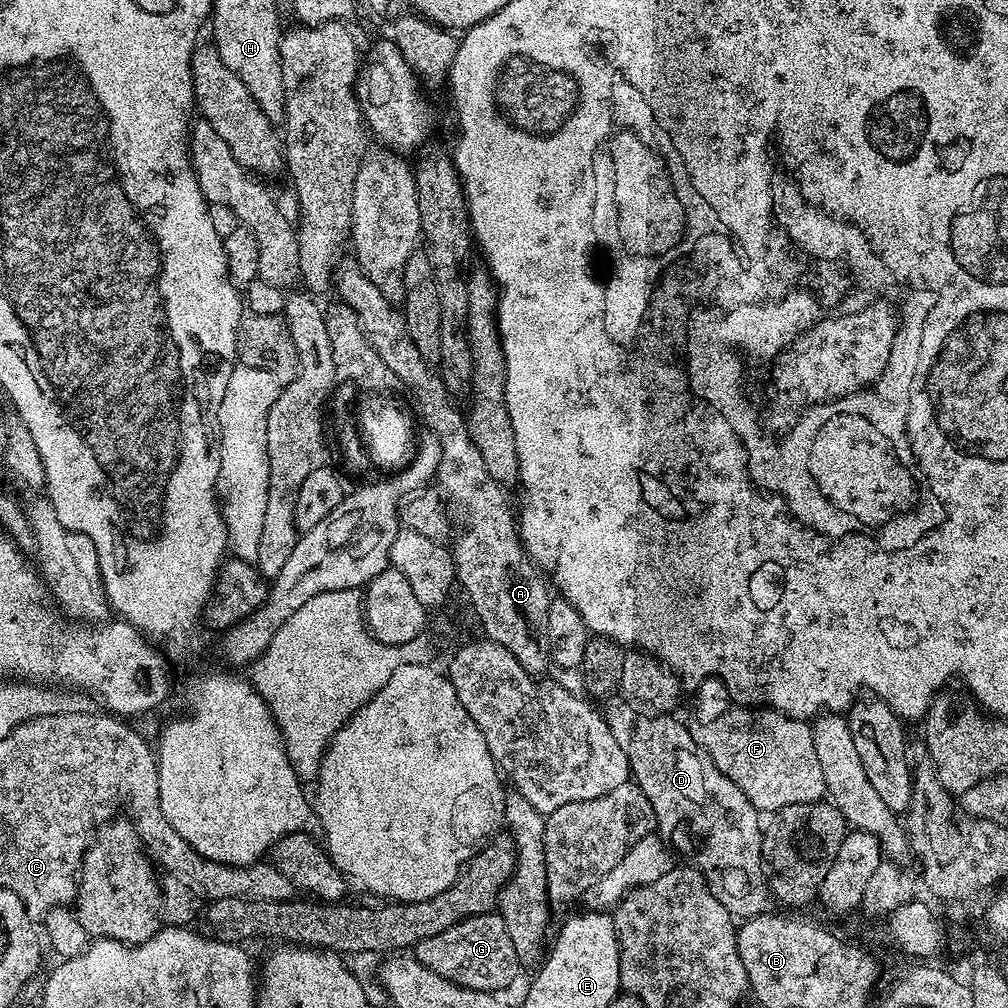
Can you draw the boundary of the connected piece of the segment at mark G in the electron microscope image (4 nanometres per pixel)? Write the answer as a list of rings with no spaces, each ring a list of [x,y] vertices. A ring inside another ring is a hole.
[[[495,911],[471,916],[450,926],[450,930],[442,930],[442,934],[434,934],[434,938],[426,938],[416,945],[414,955],[426,970],[442,974],[442,978],[460,988],[483,992],[504,990],[500,988],[506,987],[522,968],[518,954],[514,954],[514,942],[510,942],[510,934],[506,934],[506,922]]]

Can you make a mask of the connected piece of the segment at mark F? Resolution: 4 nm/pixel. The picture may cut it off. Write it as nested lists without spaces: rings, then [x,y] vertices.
[[[732,706],[717,721],[710,722],[709,725],[697,723],[691,731],[701,749],[706,753],[711,767],[726,778],[730,778],[730,782],[734,782],[734,786],[738,786],[738,790],[742,790],[749,802],[762,814],[775,814],[779,808],[825,799],[826,793],[824,790],[824,779],[822,778],[822,765],[818,762],[818,753],[814,750],[814,734],[812,733],[812,726],[809,721],[795,720],[793,716],[787,716],[785,712],[779,712],[778,709],[767,706]]]

